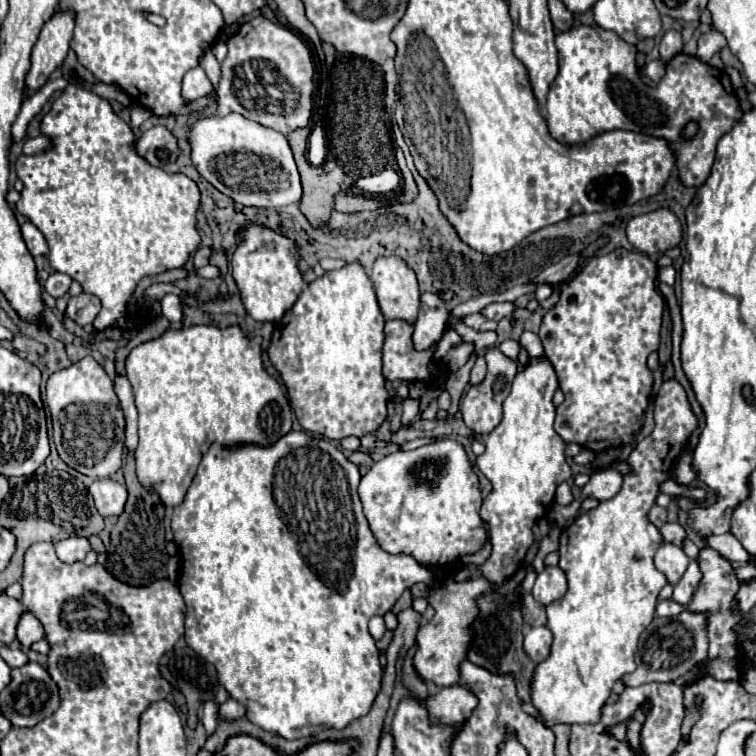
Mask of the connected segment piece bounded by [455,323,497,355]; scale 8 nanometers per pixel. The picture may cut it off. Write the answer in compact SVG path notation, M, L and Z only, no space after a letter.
M457 323L455 331L461 335L463 341L467 341L467 343L471 343L475 347L471 355L475 355L483 347L493 347L497 343L497 333L495 331L475 331L475 329L471 329L471 327L463 325L463 323Z

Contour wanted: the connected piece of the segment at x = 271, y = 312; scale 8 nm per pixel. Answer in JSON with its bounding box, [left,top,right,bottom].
[231,221,305,321]

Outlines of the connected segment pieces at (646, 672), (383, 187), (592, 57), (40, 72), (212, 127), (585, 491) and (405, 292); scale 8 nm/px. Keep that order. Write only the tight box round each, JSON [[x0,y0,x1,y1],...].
[[623,609,711,687],[355,169,401,195],[545,25,741,187],[25,11,75,95],[191,113,303,207],[579,469,621,501],[371,257,419,323]]

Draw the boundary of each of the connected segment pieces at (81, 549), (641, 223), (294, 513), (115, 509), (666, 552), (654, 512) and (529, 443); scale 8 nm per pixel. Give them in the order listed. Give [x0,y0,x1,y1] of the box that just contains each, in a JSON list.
[[55,537,91,563],[627,207,686,255],[171,431,435,739],[89,479,127,517],[655,543,689,585],[649,505,667,527],[477,357,571,583]]

